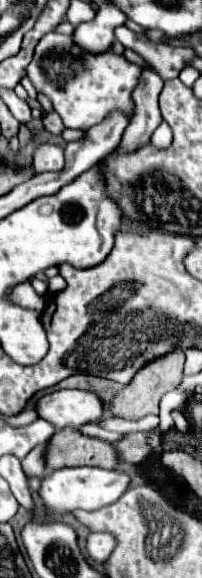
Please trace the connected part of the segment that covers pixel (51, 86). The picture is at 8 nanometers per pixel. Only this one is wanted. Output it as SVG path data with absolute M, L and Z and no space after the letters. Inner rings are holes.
M50 32L46 34L34 52L34 60L28 66L28 78L34 88L46 94L54 110L60 114L66 128L88 130L94 124L100 124L108 112L120 108L128 114L134 112L132 90L138 84L140 66L128 62L124 56L114 52L90 54L80 50L70 36Z

